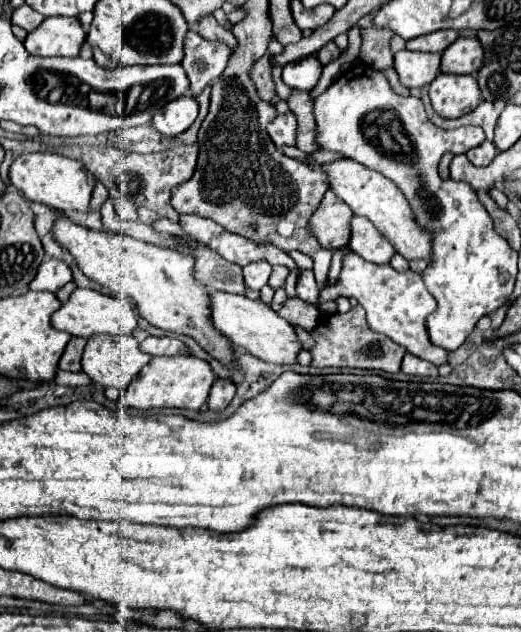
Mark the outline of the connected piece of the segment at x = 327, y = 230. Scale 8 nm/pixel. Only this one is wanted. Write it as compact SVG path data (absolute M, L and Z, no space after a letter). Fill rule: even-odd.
M327 190L321 200L321 206L311 218L311 230L317 236L319 244L331 250L347 246L351 238L351 216L351 208L343 204L343 200L339 200L331 190Z

